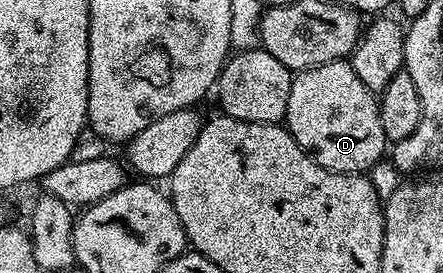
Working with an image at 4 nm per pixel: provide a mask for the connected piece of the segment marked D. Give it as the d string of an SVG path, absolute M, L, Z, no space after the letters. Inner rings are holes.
M351 62L323 63L299 72L290 85L284 119L301 149L331 171L368 173L385 158L380 104L373 91L358 81Z

